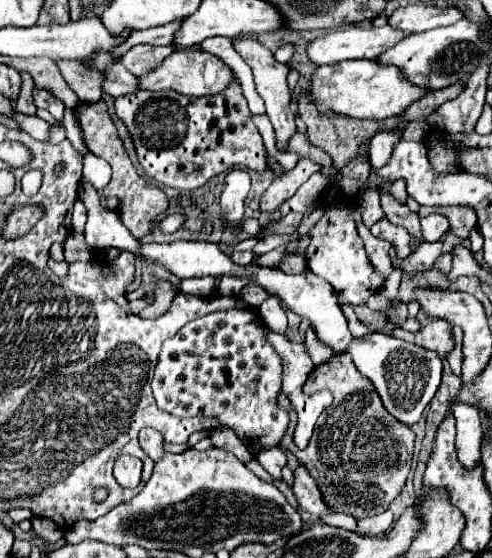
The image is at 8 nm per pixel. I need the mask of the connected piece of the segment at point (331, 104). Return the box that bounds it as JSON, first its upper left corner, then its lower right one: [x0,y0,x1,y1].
[311,61,431,119]

